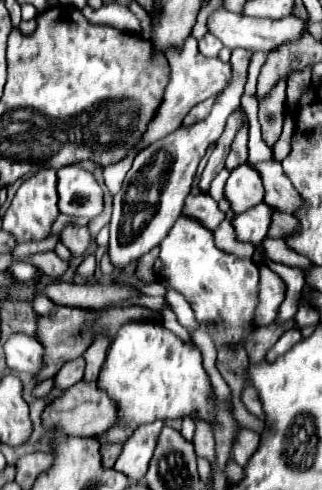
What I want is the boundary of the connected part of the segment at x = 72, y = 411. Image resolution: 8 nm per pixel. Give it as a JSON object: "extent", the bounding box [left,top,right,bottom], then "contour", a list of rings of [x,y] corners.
{"extent":[42,382,118,436],"contour":[[[78,382],[74,388],[66,390],[58,400],[48,404],[42,414],[44,426],[56,426],[66,436],[100,436],[114,426],[118,420],[118,406],[116,402],[98,388],[96,382]]]}

